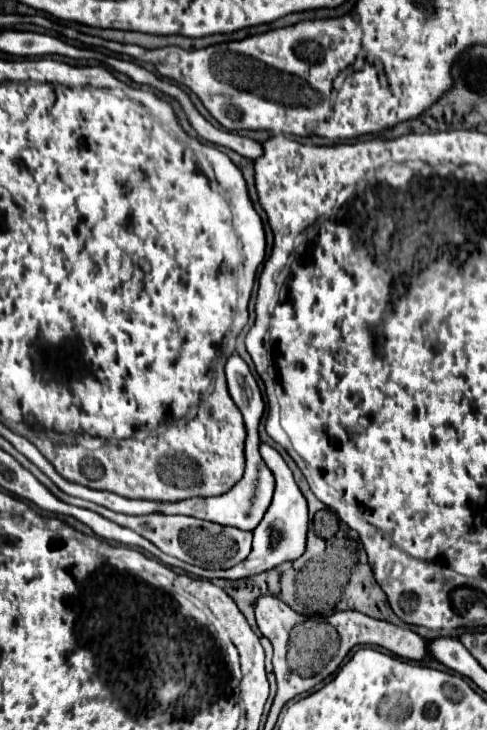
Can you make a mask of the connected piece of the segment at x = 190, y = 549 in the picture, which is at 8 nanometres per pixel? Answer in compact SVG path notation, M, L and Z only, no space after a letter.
M82 500L80 506L88 508L88 510L94 510L94 512L98 512L100 516L104 516L108 520L138 532L140 536L150 540L154 546L158 546L162 552L166 552L166 554L170 554L178 560L184 560L188 564L202 566L202 568L232 568L234 564L242 562L252 550L252 532L246 532L246 530L240 530L240 528L220 526L220 524L198 520L198 518L192 518L192 516L166 516L166 514L128 516L128 514L116 514L108 508L102 508L102 506L86 502L86 500Z

